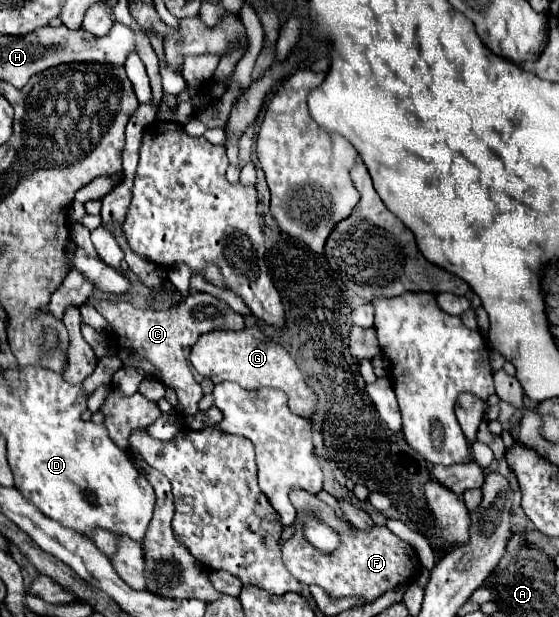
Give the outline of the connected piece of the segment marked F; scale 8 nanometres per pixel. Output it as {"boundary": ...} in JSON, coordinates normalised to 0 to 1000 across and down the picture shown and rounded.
{"boundary":[[[521,793],[521,815],[531,825],[531,835],[542,835],[546,828],[560,828],[574,838],[585,851],[592,851],[610,867],[610,883],[592,896],[581,900],[567,893],[531,857],[531,864],[510,877],[506,883],[506,912],[521,925],[521,932],[538,945],[567,945],[578,951],[592,968],[649,968],[653,974],[671,974],[689,958],[703,955],[707,948],[732,942],[750,925],[750,909],[739,893],[739,887],[725,877],[717,877],[710,867],[703,867],[692,854],[671,851],[660,861],[628,861],[614,844],[599,838],[599,831],[574,815],[564,802],[542,799],[542,793]]]}

